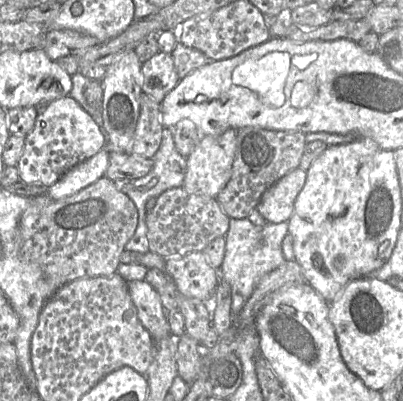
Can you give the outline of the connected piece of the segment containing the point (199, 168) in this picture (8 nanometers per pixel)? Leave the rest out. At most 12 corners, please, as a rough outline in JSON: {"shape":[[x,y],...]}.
{"shape":[[237,130],[203,135],[186,160],[187,192],[217,197],[230,180]]}

